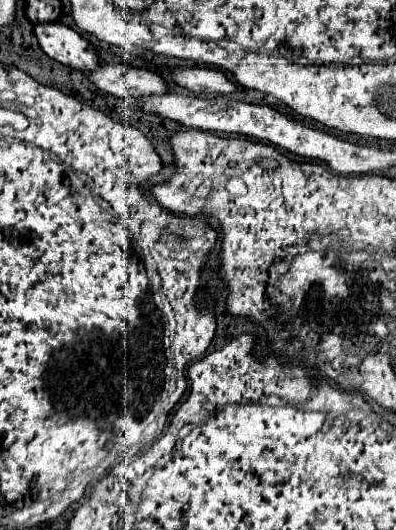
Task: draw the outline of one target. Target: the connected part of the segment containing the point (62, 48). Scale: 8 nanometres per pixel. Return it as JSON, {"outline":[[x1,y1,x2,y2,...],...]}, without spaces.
{"outline":[[53,21,33,25,33,35,37,37,41,49,63,65,79,71,89,71,91,67,99,65,97,51,89,45,89,41,63,23]]}

